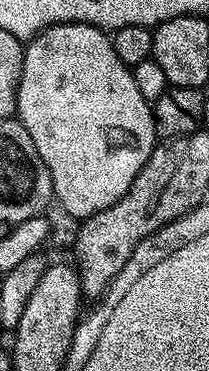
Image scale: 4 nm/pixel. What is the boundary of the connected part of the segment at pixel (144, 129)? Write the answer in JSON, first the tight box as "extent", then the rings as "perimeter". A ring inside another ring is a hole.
{"extent":[16,24,158,222],"perimeter":[[[52,24],[48,28],[43,28],[37,36],[24,44],[24,61],[22,62],[22,78],[20,85],[16,87],[18,103],[16,105],[16,116],[22,126],[28,128],[30,139],[34,142],[38,154],[50,168],[52,177],[52,195],[55,203],[61,204],[65,208],[66,215],[77,216],[77,221],[83,222],[88,217],[98,214],[102,208],[114,206],[116,200],[124,197],[124,192],[130,190],[134,178],[138,178],[140,168],[146,166],[148,153],[155,150],[158,143],[158,133],[156,131],[156,122],[150,118],[152,104],[146,98],[142,98],[142,93],[138,91],[137,84],[134,83],[134,74],[131,67],[125,66],[122,58],[114,54],[109,33],[102,28],[95,28],[93,24]]]}

